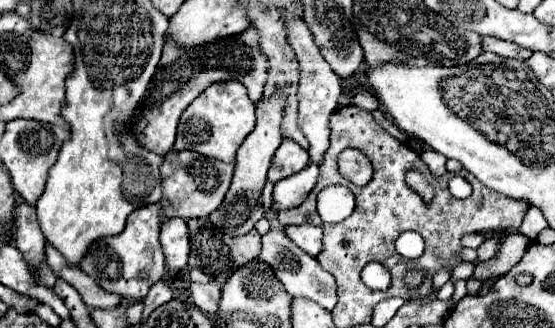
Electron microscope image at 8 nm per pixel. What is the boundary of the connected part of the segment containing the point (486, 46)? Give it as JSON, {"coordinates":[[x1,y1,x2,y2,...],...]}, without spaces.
{"coordinates":[[483,37,481,47,483,47,483,51,491,51,491,53,497,53,497,55,509,57,509,59,527,59,533,53,529,49,523,49,511,41,503,41,497,37]]}

